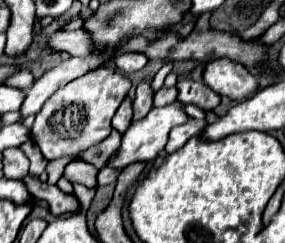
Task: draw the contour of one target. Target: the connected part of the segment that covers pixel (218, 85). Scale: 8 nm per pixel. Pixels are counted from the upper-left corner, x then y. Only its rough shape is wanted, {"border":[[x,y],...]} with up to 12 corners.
{"border":[[214,59],[204,83],[228,99],[258,91],[258,79],[244,65]]}

